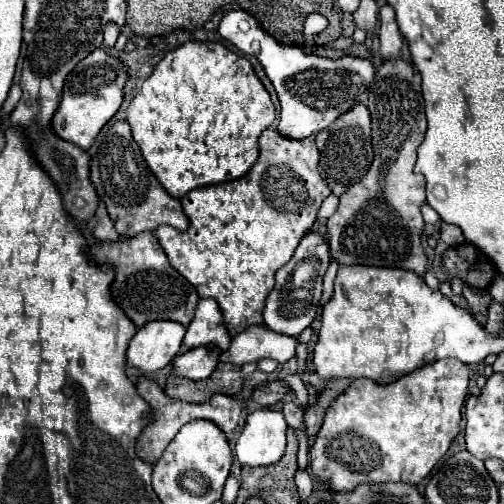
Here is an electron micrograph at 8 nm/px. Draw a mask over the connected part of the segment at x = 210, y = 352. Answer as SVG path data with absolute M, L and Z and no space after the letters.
M194 348L194 350L188 350L184 354L178 354L172 360L172 370L174 370L174 374L178 374L178 376L182 376L186 380L192 380L192 382L204 380L216 368L218 354L220 354L218 348Z

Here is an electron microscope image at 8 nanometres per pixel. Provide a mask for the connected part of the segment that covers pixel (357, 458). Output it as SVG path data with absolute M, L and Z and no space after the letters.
M444 358L410 374L400 376L392 384L376 384L366 378L354 380L326 410L324 424L308 452L310 474L322 486L334 492L354 490L360 484L404 482L420 484L436 462L446 454L450 442L456 438L462 420L462 404L468 394L468 368L460 360Z

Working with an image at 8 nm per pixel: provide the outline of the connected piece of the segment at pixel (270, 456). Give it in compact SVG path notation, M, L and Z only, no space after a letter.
M258 408L246 418L246 426L236 442L236 458L240 466L276 464L286 448L288 424L282 412Z

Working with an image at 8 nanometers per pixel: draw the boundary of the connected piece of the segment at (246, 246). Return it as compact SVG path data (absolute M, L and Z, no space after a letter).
M268 128L260 136L260 156L246 176L218 186L196 188L180 200L184 214L190 220L190 228L186 232L172 226L160 226L154 232L170 264L198 290L200 298L214 298L218 302L230 338L238 336L252 324L264 324L262 308L266 304L266 296L274 288L276 270L288 264L298 240L312 230L320 204L330 194L330 188L318 174L318 160L320 154L314 144L314 136L290 140L280 136L274 128Z

